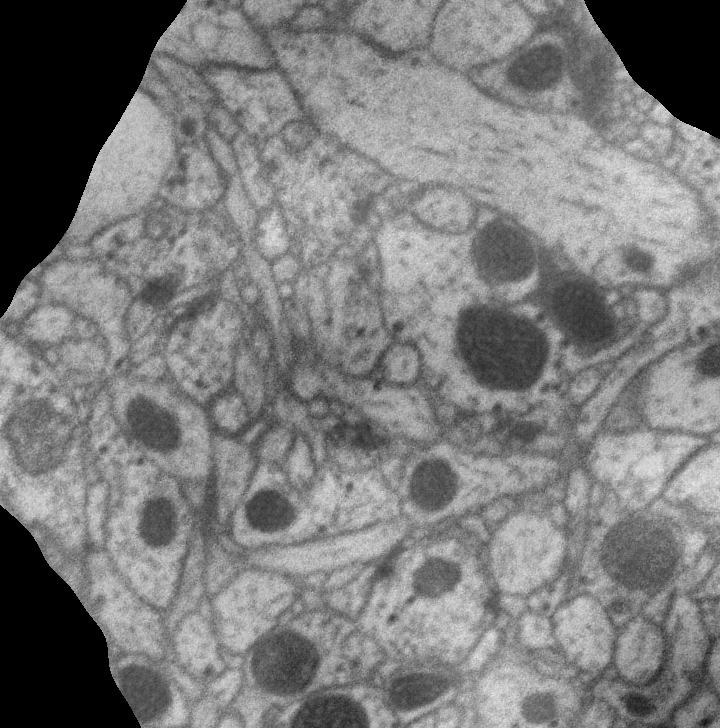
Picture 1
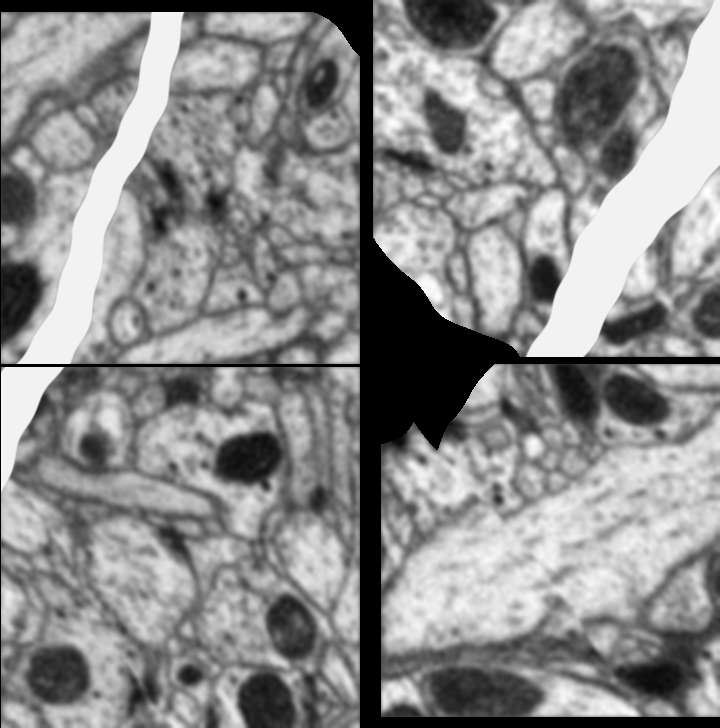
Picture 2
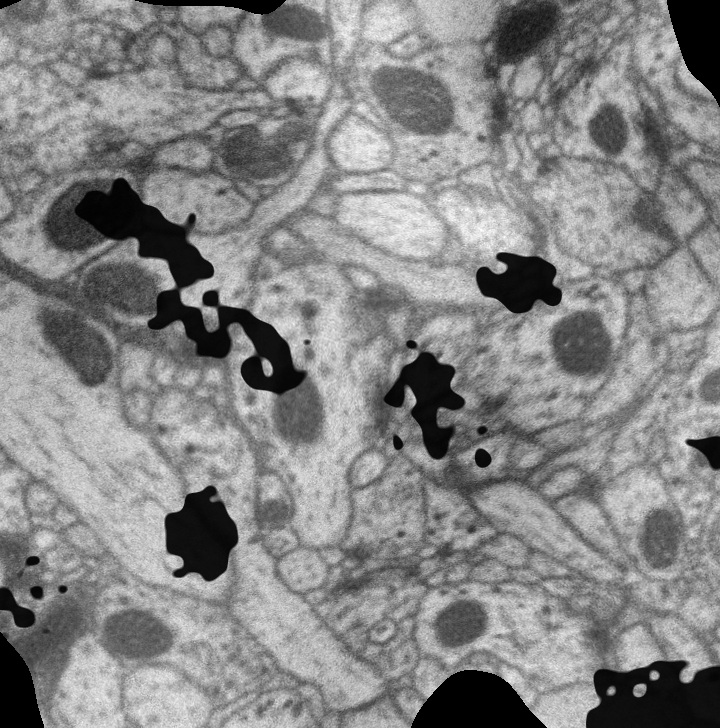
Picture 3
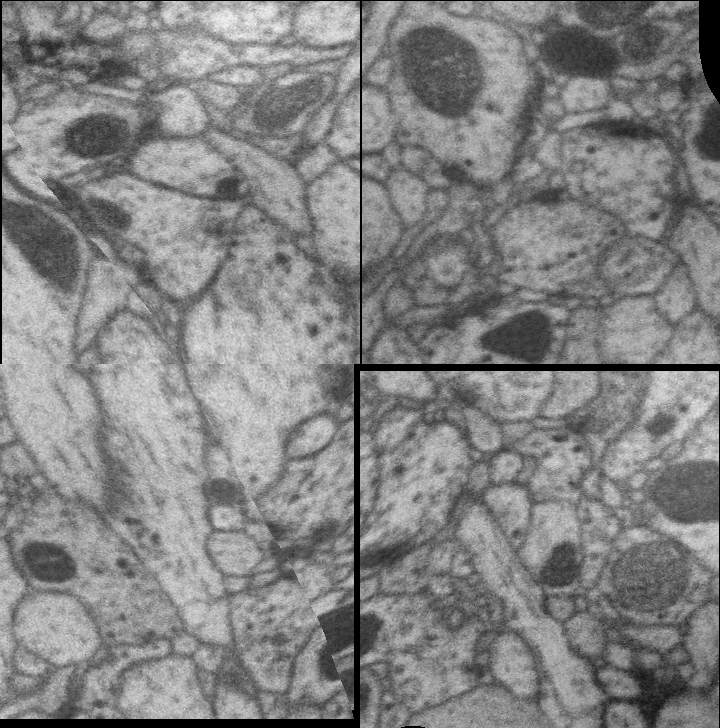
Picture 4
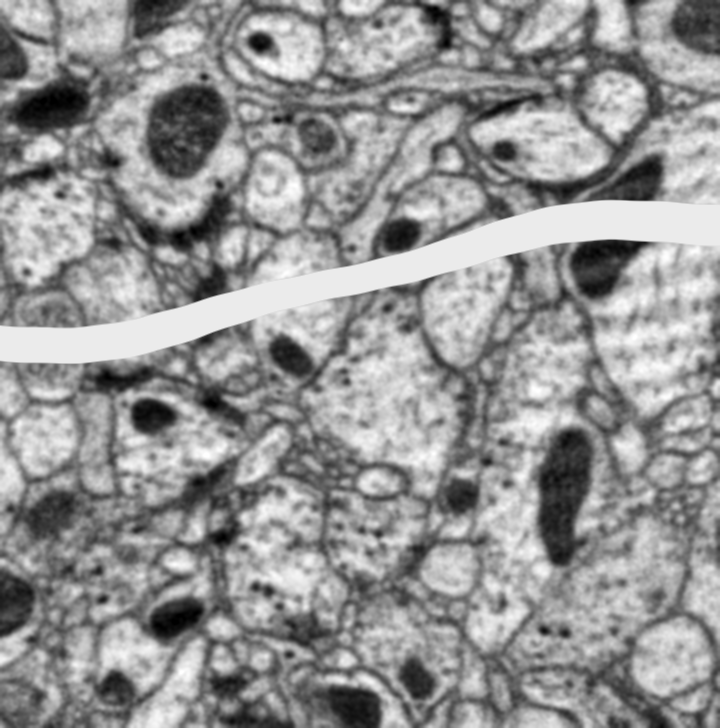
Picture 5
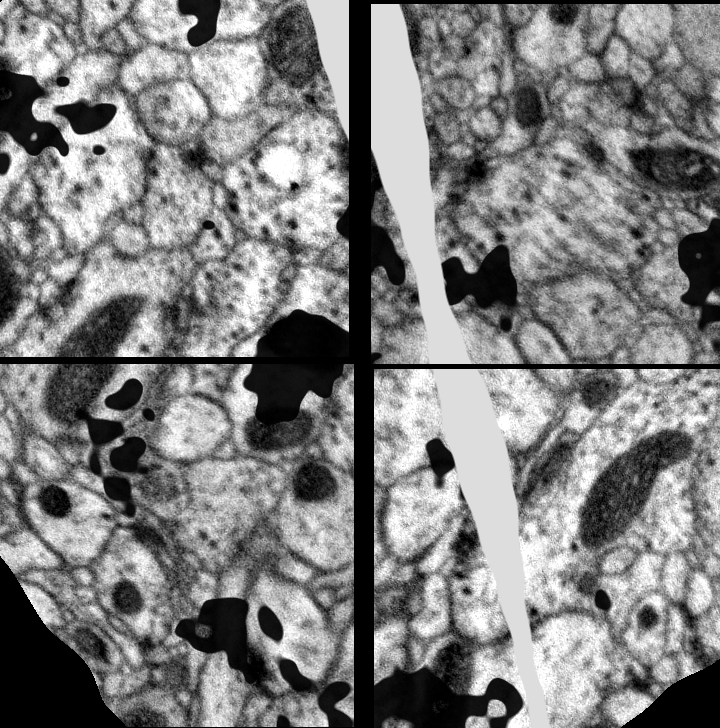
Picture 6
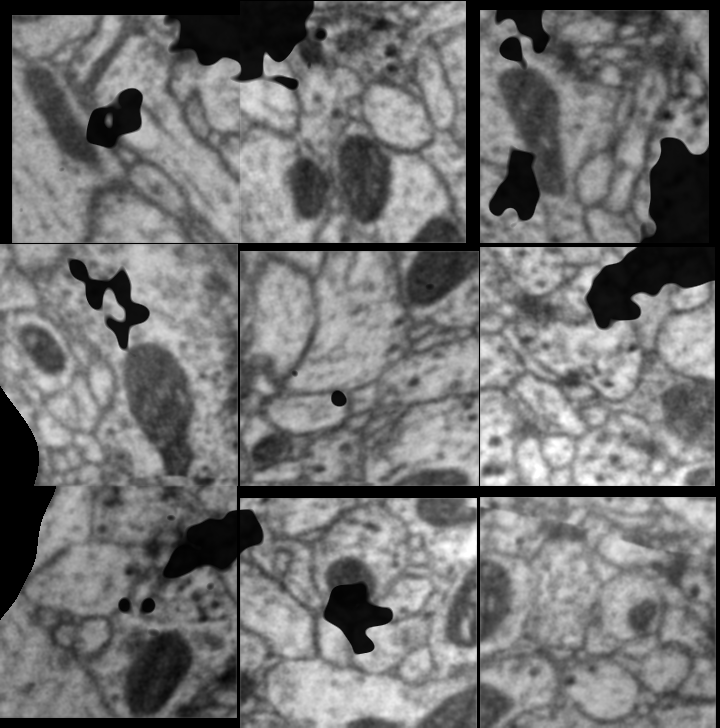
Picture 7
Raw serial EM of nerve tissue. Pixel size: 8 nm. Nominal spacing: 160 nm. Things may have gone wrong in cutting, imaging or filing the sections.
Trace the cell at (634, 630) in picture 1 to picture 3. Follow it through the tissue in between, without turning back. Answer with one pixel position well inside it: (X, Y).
(301, 84)

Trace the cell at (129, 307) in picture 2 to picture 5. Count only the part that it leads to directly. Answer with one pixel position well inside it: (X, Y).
(380, 482)

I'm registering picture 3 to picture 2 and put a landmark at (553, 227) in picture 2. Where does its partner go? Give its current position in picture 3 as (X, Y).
(264, 75)

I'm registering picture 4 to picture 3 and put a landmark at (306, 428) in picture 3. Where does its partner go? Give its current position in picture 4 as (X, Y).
(247, 374)

